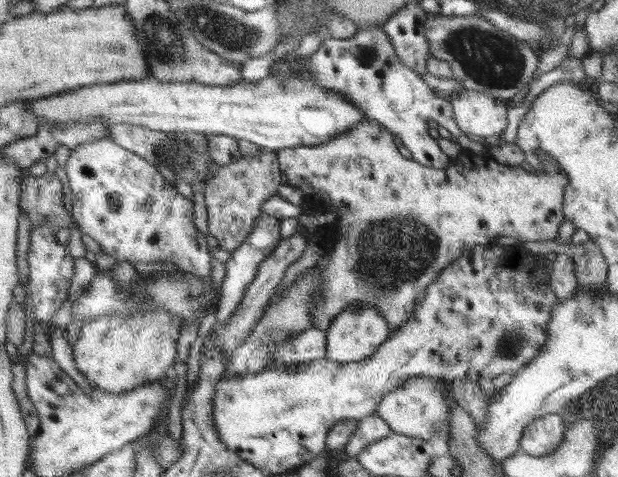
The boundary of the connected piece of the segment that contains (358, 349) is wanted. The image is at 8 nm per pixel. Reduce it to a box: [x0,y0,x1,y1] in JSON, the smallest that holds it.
[325,305,391,363]

